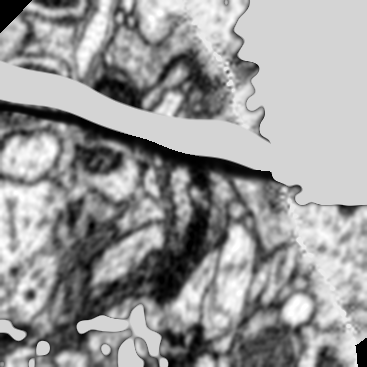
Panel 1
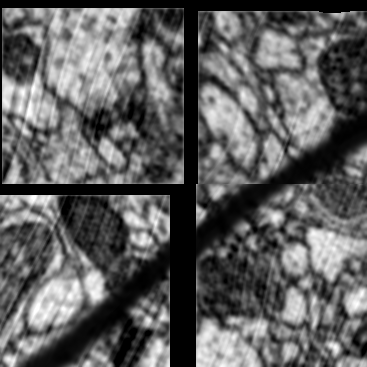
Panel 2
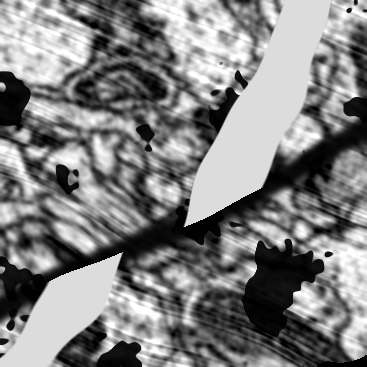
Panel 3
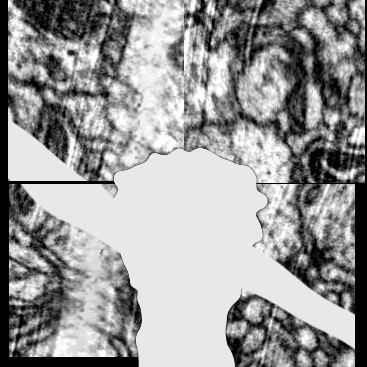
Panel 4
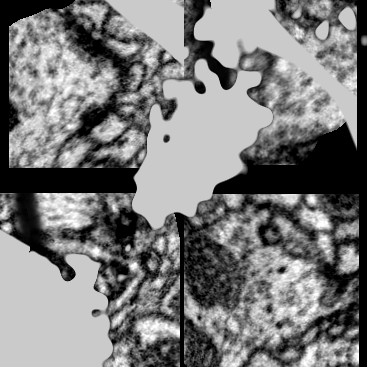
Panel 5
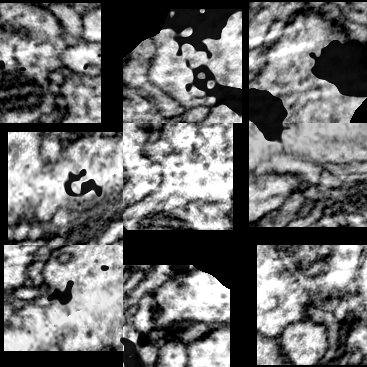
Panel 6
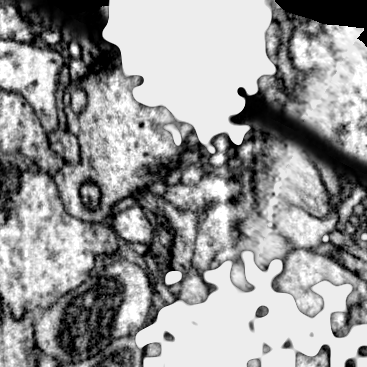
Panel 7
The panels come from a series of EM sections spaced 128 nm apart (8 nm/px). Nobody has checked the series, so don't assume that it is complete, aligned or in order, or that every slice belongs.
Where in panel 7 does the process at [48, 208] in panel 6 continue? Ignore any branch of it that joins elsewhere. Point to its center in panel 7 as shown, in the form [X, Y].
[192, 175]

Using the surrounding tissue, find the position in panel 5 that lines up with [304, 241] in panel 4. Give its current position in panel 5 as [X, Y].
[320, 323]

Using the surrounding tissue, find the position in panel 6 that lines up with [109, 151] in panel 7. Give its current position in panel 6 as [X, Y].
[114, 259]

